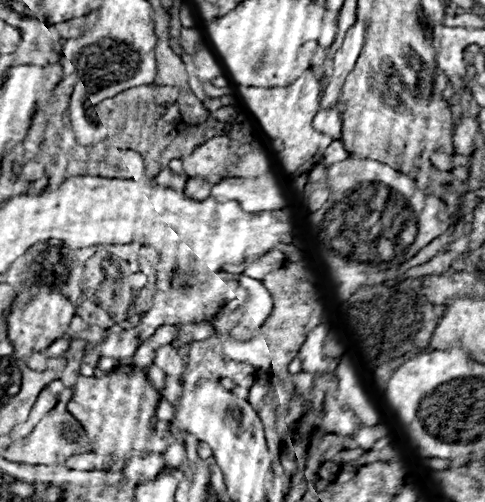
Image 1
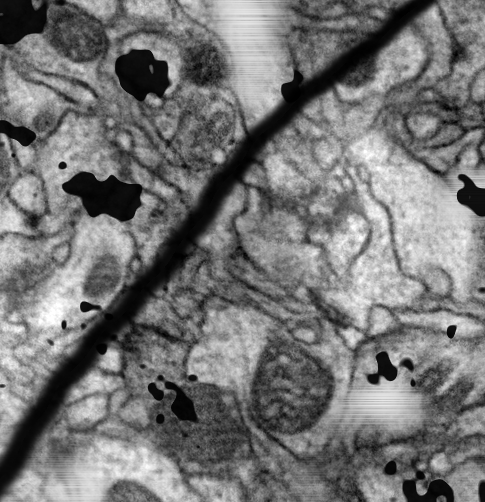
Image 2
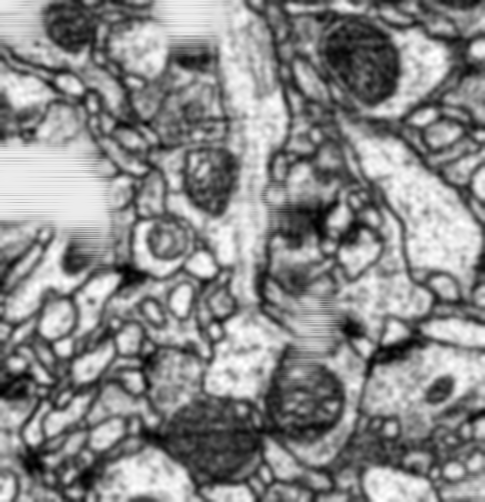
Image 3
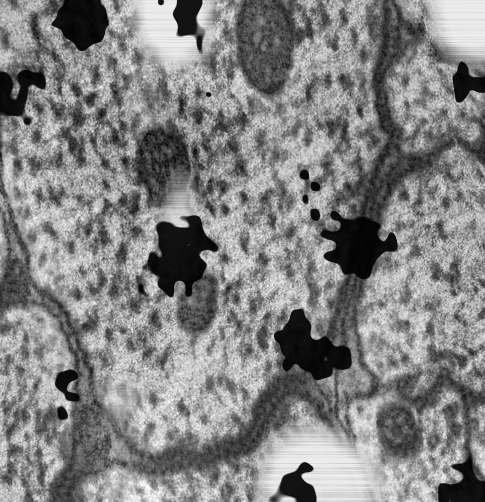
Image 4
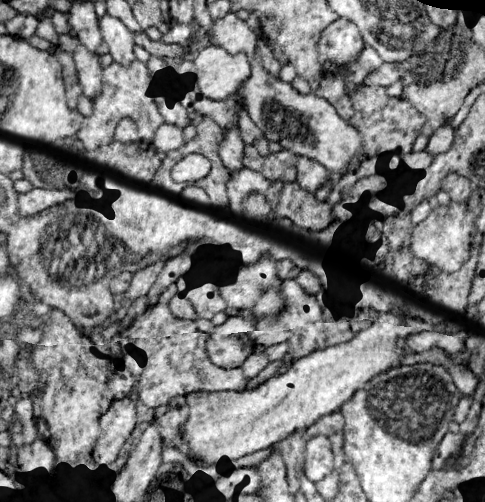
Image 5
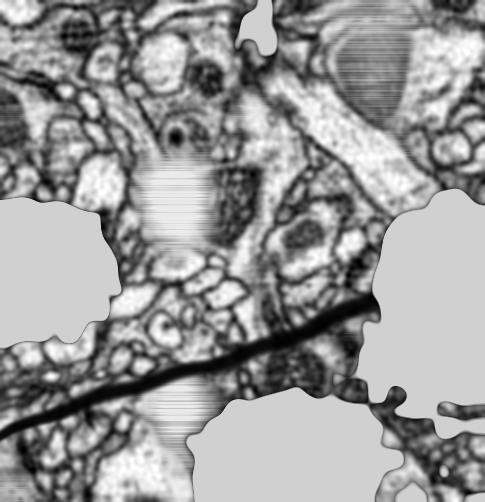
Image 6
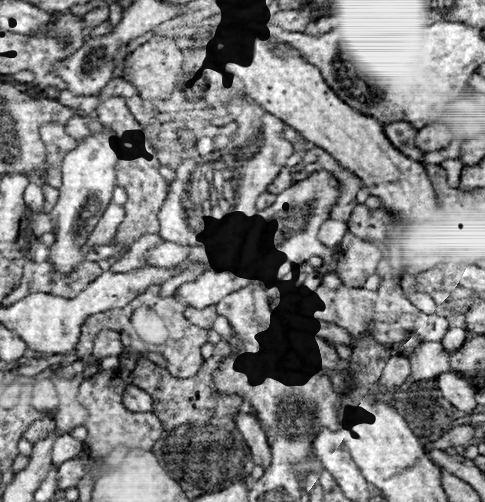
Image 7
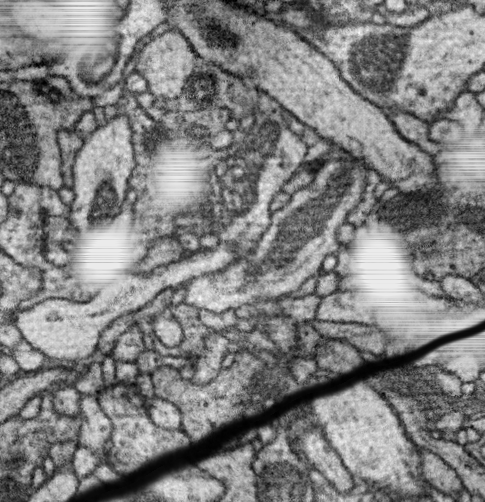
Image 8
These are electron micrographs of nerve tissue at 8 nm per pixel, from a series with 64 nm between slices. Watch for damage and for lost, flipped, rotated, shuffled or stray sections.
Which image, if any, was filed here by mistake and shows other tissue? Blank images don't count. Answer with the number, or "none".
4

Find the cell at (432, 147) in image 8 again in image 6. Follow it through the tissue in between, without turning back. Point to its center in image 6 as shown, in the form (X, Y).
(419, 145)

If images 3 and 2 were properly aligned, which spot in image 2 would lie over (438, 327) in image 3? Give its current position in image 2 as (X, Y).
(430, 319)

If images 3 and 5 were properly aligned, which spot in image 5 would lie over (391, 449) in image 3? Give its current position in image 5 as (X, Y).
(0, 326)

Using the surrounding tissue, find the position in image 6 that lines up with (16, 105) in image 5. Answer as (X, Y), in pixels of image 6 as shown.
(147, 489)

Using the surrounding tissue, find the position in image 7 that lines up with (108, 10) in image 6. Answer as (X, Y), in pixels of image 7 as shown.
(97, 16)

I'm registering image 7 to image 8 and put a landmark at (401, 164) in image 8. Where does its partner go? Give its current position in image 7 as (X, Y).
(388, 169)

